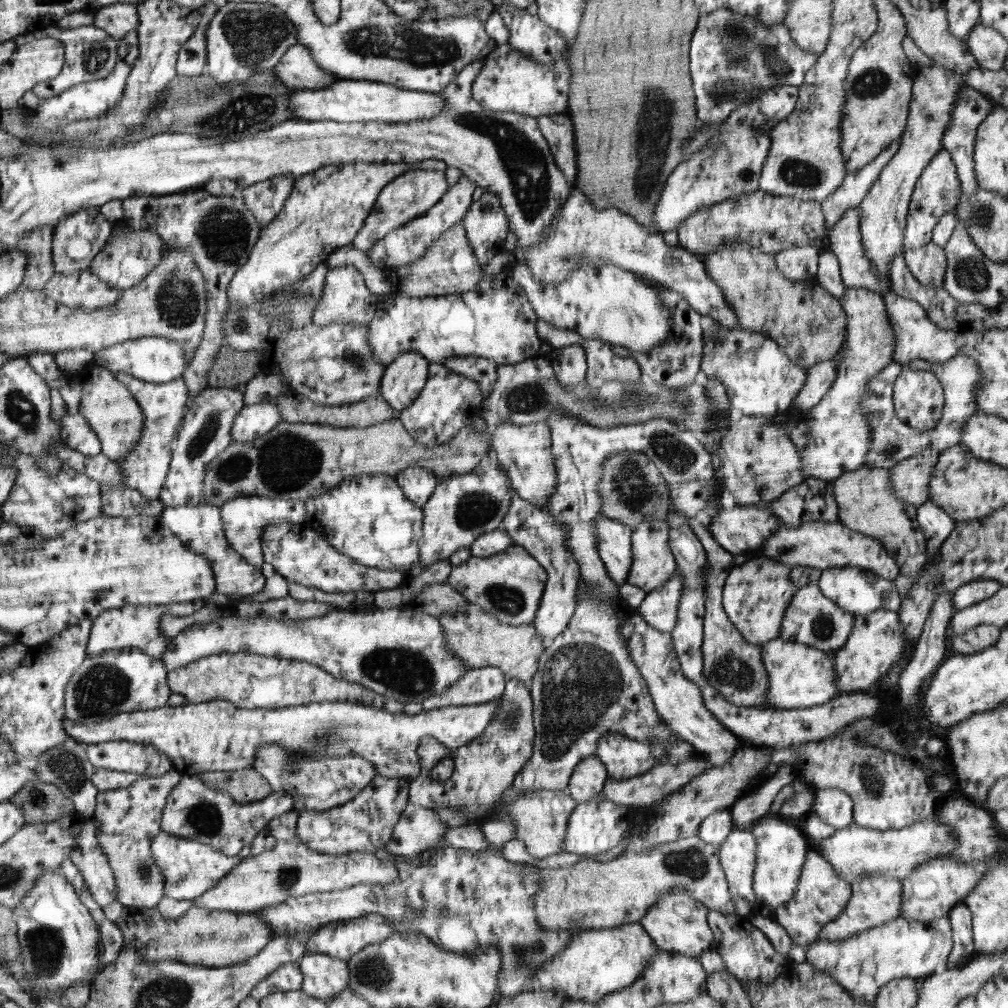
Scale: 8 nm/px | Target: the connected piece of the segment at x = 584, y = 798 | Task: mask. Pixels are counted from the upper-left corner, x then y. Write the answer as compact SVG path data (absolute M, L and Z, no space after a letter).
M594 754L578 763L566 792L578 805L585 804L588 800L598 799L604 791L608 774L605 764Z

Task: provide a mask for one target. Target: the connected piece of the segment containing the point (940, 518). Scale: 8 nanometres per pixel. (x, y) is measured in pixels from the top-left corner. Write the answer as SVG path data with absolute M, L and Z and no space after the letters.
M930 500L917 507L917 520L927 540L927 554L931 560L954 530L955 520Z

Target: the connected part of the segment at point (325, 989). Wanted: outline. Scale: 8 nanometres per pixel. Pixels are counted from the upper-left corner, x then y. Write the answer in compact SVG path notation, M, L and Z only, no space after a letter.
M304 954L298 962L301 973L303 974L301 990L310 996L329 1000L334 995L337 995L338 992L344 991L350 984L352 973L345 960L324 954Z

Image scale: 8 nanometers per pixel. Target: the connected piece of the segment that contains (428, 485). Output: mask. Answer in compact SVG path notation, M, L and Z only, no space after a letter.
M410 467L399 472L395 477L397 483L405 491L405 495L421 507L429 502L429 498L440 482L437 476L425 468Z

